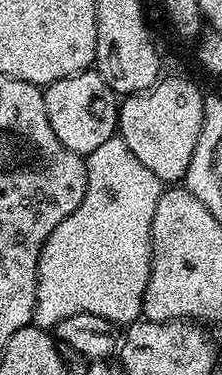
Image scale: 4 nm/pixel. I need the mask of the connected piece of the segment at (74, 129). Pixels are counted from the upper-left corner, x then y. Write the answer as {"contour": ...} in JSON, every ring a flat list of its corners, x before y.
{"contour":[[96,71,76,73,44,86,47,123,55,131,55,139,71,151,87,155,95,151,119,129,119,97]]}

